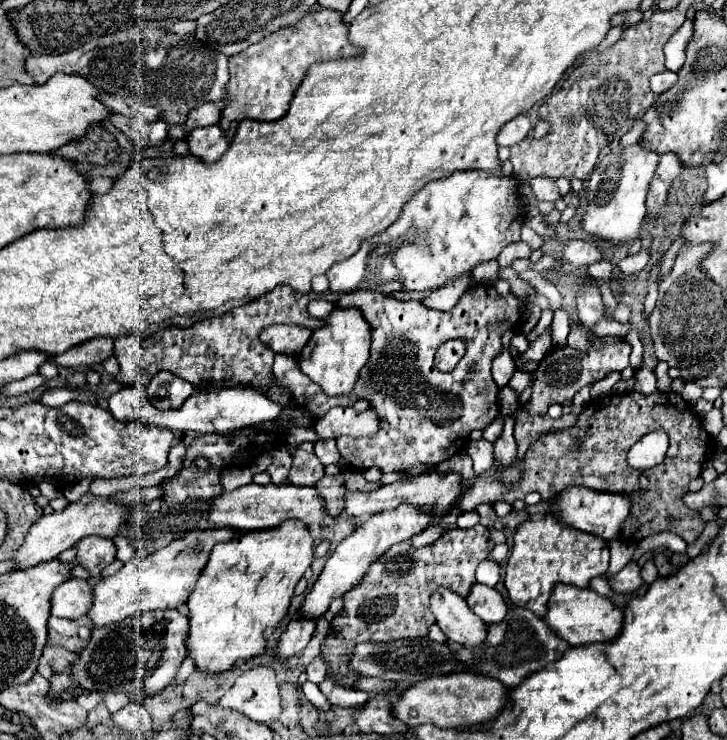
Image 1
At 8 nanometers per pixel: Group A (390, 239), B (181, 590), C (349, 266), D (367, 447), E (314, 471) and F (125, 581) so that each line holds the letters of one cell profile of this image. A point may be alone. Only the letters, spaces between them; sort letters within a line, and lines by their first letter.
A C
B F
D
E

